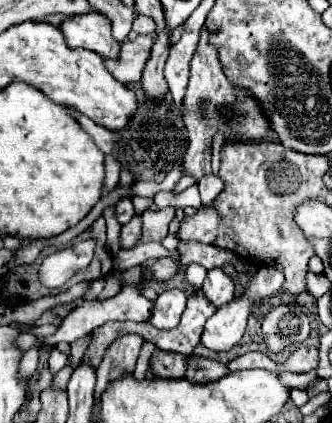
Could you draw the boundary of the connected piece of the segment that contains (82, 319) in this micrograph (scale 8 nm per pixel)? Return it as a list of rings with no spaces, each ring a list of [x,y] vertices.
[[[125,285],[119,295],[111,297],[107,301],[97,301],[95,299],[95,301],[89,301],[89,303],[83,303],[81,307],[77,307],[73,313],[69,313],[65,317],[65,321],[61,323],[61,327],[53,335],[49,335],[49,339],[51,339],[51,345],[59,343],[59,341],[73,343],[75,339],[85,337],[87,333],[91,333],[95,327],[103,325],[105,321],[137,321],[137,323],[149,321],[151,311],[153,311],[153,303],[149,299],[145,299],[143,295],[137,293],[137,285]]]

